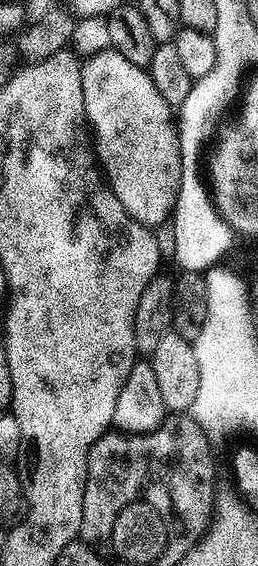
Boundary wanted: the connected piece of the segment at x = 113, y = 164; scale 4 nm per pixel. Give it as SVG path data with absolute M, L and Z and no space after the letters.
M105 50L81 63L82 92L86 121L92 131L92 145L96 161L104 175L110 191L124 206L124 212L142 226L158 228L162 221L174 213L178 199L178 188L182 185L182 153L178 147L178 128L172 117L172 108L156 92L149 69L124 60L120 52Z

